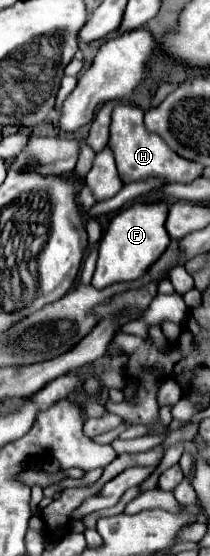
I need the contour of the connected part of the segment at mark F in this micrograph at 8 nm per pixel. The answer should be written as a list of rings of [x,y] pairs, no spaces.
[[[134,202],[130,208],[124,208],[122,212],[118,212],[112,218],[104,238],[100,240],[100,256],[98,256],[96,272],[92,278],[92,286],[102,290],[112,284],[134,282],[142,278],[170,246],[170,236],[166,234],[166,228],[164,228],[166,214],[168,214],[166,202],[154,202],[154,204]]]

